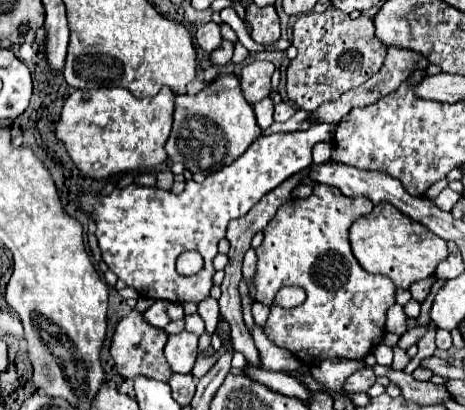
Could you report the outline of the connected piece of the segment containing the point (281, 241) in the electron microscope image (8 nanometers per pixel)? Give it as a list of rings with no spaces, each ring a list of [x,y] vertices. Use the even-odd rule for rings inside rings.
[[[315,185],[311,197],[307,199],[291,199],[283,203],[271,223],[263,229],[265,239],[257,247],[257,301],[271,309],[271,315],[265,325],[265,335],[277,347],[289,349],[303,365],[315,367],[323,359],[331,357],[347,357],[347,359],[363,359],[367,357],[385,335],[387,309],[395,305],[395,285],[391,279],[383,275],[369,275],[361,269],[355,255],[349,247],[349,227],[359,217],[365,217],[373,211],[373,205],[367,197],[345,197],[337,187]],[[285,285],[297,285],[305,289],[307,299],[303,305],[293,309],[283,309],[273,305],[277,291]]]

